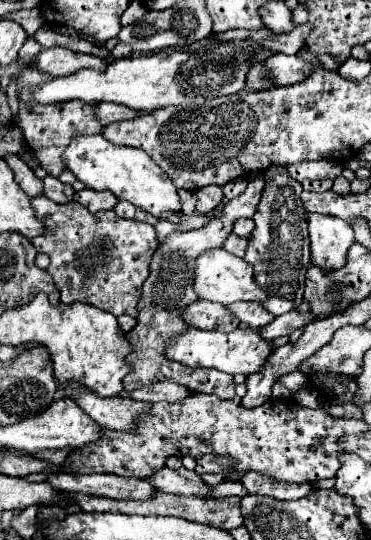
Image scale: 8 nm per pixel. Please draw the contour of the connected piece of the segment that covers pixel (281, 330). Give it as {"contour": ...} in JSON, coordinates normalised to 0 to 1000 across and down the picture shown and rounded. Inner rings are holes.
{"contour":[[[787,574],[787,578],[771,578],[771,581],[739,589],[733,600],[717,600],[717,604],[701,607],[695,615],[701,615],[701,622],[712,622],[717,630],[733,630],[733,626],[744,626],[744,622],[776,622],[776,619],[787,619],[787,611],[798,611],[798,607],[809,607],[809,604],[825,604],[830,596],[846,596],[841,578],[814,581],[814,578],[803,578],[803,574]]]}

